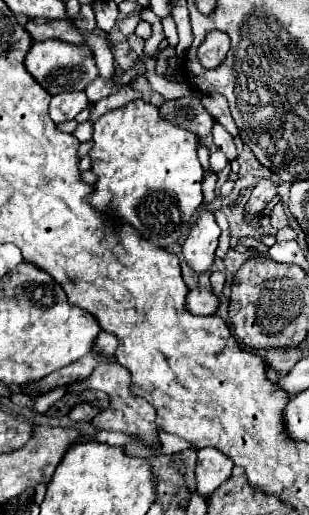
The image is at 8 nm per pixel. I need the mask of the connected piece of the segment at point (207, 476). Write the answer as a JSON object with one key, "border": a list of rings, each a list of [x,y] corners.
{"border":[[[205,447],[199,449],[197,457],[197,467],[195,467],[195,477],[197,477],[197,491],[203,497],[209,497],[227,477],[231,477],[233,461],[219,453],[217,449]]]}

